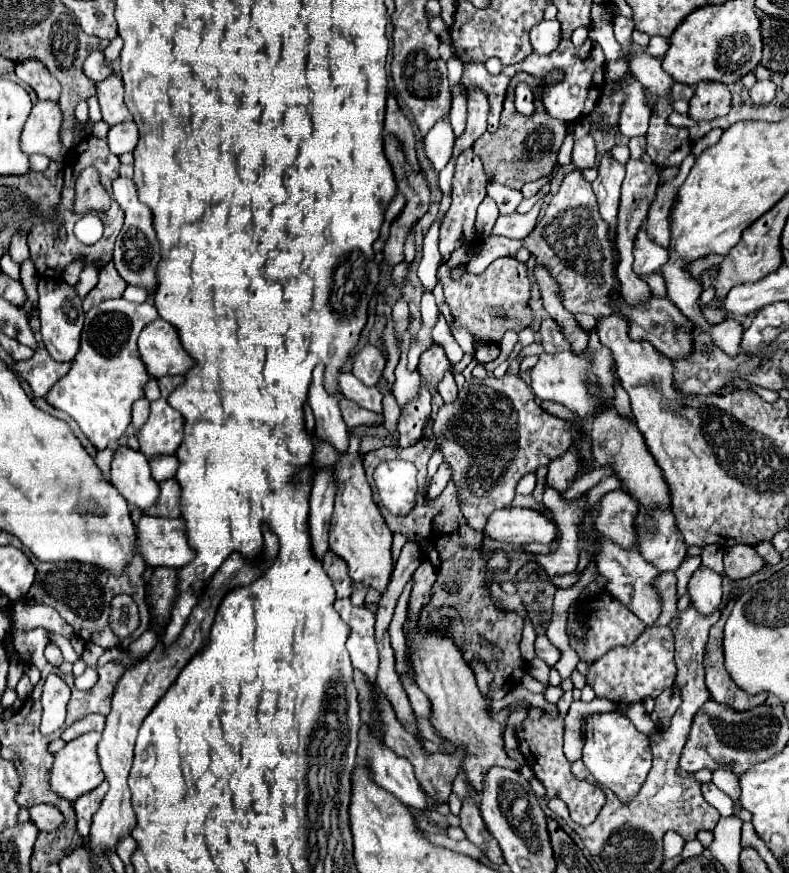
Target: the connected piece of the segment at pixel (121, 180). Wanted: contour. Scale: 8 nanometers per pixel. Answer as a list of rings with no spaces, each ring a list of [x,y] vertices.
[[[125,176],[115,178],[113,180],[113,194],[115,194],[117,204],[125,212],[125,224],[117,236],[117,242],[115,242],[113,264],[127,284],[145,286],[149,290],[149,294],[153,294],[153,288],[157,284],[155,270],[157,270],[157,262],[159,262],[159,244],[157,244],[157,236],[153,232],[153,216],[151,216],[149,208],[145,208],[145,204],[141,204],[137,200],[137,190],[135,190],[135,184],[131,178],[125,178]]]

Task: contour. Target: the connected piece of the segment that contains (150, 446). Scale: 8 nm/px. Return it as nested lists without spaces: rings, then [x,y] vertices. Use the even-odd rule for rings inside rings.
[[[163,376],[159,378],[161,398],[151,402],[151,414],[147,422],[137,432],[139,450],[147,456],[147,460],[161,454],[175,454],[177,446],[183,440],[183,420],[177,410],[173,410],[167,402],[171,386],[181,384],[183,376]]]

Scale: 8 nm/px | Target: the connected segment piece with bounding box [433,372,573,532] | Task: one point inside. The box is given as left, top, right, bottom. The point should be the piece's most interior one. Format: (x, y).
(494, 433)

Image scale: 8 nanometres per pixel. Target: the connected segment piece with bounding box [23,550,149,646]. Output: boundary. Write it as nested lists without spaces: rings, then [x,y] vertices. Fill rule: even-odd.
[[[23,550],[23,552],[31,558],[31,562],[37,568],[35,582],[29,590],[29,600],[55,608],[61,614],[61,618],[67,624],[71,624],[75,634],[81,636],[83,640],[95,642],[95,644],[105,644],[107,642],[107,646],[119,646],[123,642],[127,646],[148,630],[149,610],[145,595],[138,597],[138,599],[140,598],[137,602],[140,623],[131,636],[121,640],[119,636],[115,636],[115,632],[109,626],[109,606],[111,606],[111,600],[113,600],[115,594],[145,594],[145,580],[143,580],[145,566],[143,566],[143,560],[141,560],[139,554],[135,554],[129,560],[123,574],[117,578],[111,572],[105,572],[103,568],[95,568],[91,564],[83,564],[83,562],[49,562],[49,564],[45,564],[45,562],[37,560],[29,550]]]

